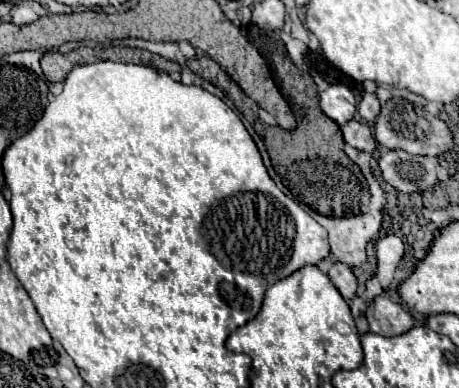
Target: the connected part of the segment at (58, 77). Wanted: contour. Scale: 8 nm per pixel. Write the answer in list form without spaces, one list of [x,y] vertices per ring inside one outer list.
[[[76,49],[76,51],[70,51],[68,55],[62,55],[58,51],[48,51],[42,55],[42,69],[44,69],[44,75],[48,81],[56,83],[56,81],[64,81],[66,75],[70,73],[70,69],[78,63],[86,63],[84,59],[84,53],[86,49]]]

